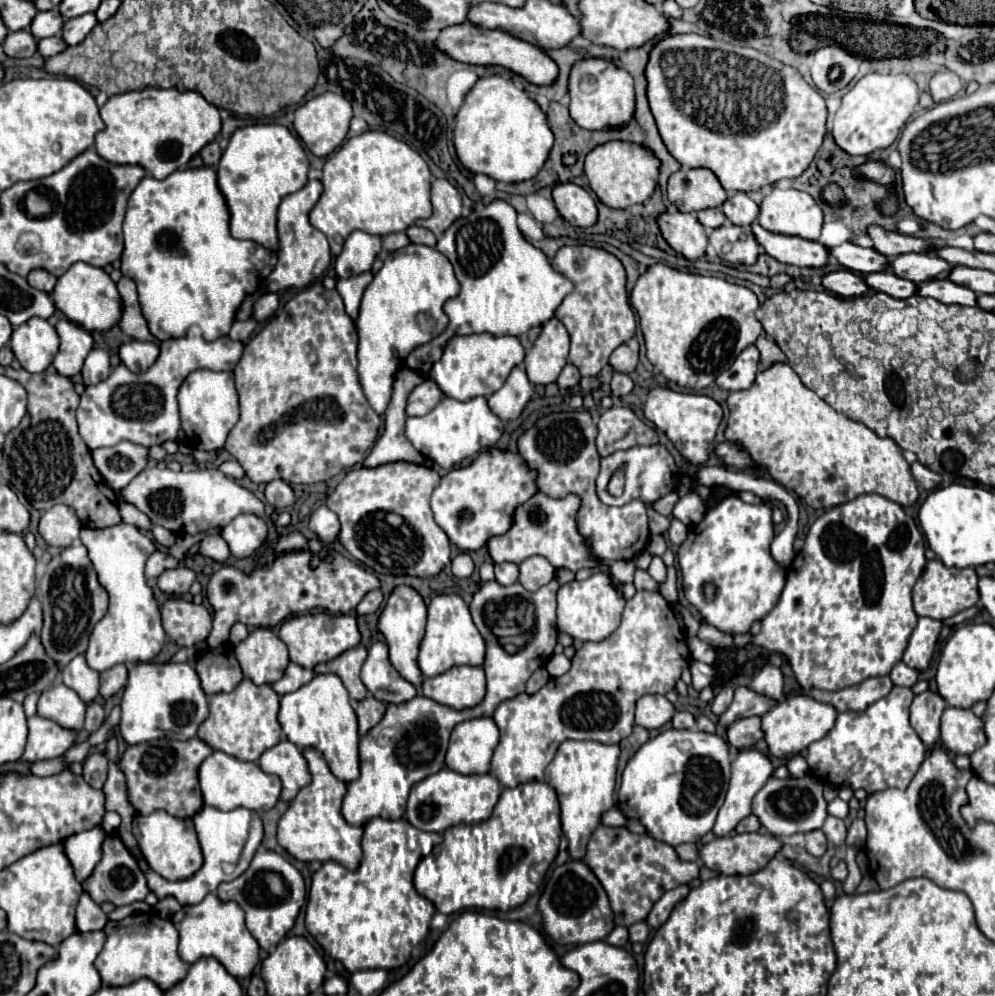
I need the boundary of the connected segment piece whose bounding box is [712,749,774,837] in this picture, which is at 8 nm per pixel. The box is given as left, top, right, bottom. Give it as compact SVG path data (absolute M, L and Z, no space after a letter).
M746 749L746 751L740 751L738 757L732 761L732 779L730 779L730 787L728 787L728 793L726 793L726 799L724 799L724 805L720 807L718 811L718 819L716 819L716 825L714 825L714 833L718 837L722 835L730 835L734 833L734 827L752 813L752 799L756 797L756 793L766 785L766 781L772 777L774 773L774 767L768 759L768 755L756 751L756 749Z

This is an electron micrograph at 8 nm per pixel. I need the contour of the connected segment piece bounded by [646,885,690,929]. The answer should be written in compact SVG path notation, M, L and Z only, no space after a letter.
M682 885L682 887L676 887L676 889L672 889L672 891L666 891L666 893L654 903L652 911L650 911L648 917L646 917L646 923L648 923L652 929L658 929L658 927L668 919L670 911L674 909L674 905L680 903L680 901L688 895L688 891L690 891L688 885Z

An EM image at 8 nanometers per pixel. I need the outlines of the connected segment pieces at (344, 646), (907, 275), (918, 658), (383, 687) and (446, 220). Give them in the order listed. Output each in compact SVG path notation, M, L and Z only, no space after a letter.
M330 613L296 615L282 623L278 635L290 651L290 661L298 663L304 669L314 669L318 663L330 661L360 643L360 631L356 627L356 617L352 615L330 615Z
M904 253L888 261L888 269L894 275L914 283L922 283L926 279L946 279L950 267L952 265L944 259L938 259L938 255L926 253Z
M920 617L916 629L910 635L910 641L904 651L902 661L908 667L924 671L930 665L930 659L934 655L934 647L936 647L940 629L942 629L940 621L930 619L930 617Z
M376 641L368 649L368 659L360 677L366 689L384 703L404 703L418 693L416 685L406 681L388 661L388 645L384 641Z
M432 179L432 207L434 213L428 219L418 219L416 223L420 227L430 229L438 239L444 235L444 231L460 217L462 209L462 197L454 185L446 179Z

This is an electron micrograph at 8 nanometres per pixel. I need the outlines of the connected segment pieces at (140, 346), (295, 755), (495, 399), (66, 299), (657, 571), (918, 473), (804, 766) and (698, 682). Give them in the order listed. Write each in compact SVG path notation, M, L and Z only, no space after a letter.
M130 341L120 345L120 359L126 367L130 367L130 371L146 371L146 367L150 367L150 363L154 363L154 359L158 357L158 345L152 341Z
M282 739L278 745L264 751L258 759L258 765L262 767L262 771L280 777L282 801L292 801L298 795L298 791L310 783L312 777L300 749L288 739Z
M516 365L510 371L506 383L488 397L488 403L490 403L490 409L494 411L494 415L508 421L508 419L516 419L522 413L522 409L530 401L532 393L534 393L534 389L532 389L532 383L528 381L524 365Z
M74 263L58 281L52 291L54 305L74 323L84 327L86 331L106 331L120 319L120 295L116 283L104 269L98 269L88 263Z
M654 557L650 567L648 567L648 573L658 581L658 583L664 583L666 581L666 565L660 557Z
M920 461L912 463L912 475L914 475L914 479L918 481L918 485L920 485L922 489L926 489L926 491L936 489L938 483L940 483L940 475L938 475L936 471L924 467Z
M794 755L790 761L788 761L788 771L790 771L790 777L804 777L808 773L808 763L802 755Z
M690 661L690 671L692 671L692 685L694 689L702 689L706 685L710 685L716 677L716 669L706 665L706 663L700 663L700 661Z

